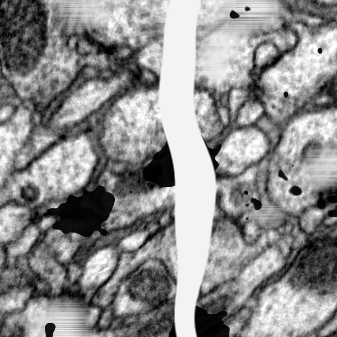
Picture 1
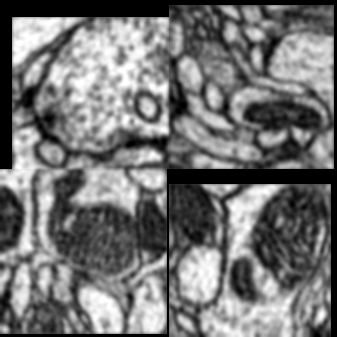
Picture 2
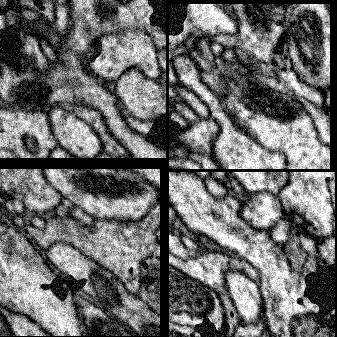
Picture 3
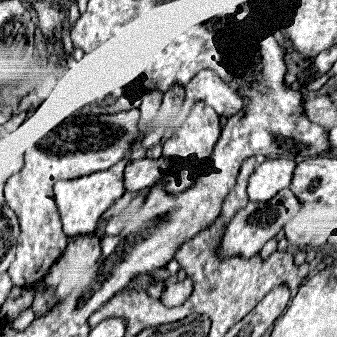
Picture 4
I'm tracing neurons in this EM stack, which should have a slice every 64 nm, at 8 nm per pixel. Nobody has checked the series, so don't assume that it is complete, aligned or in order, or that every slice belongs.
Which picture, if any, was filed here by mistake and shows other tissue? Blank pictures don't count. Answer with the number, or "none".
2

